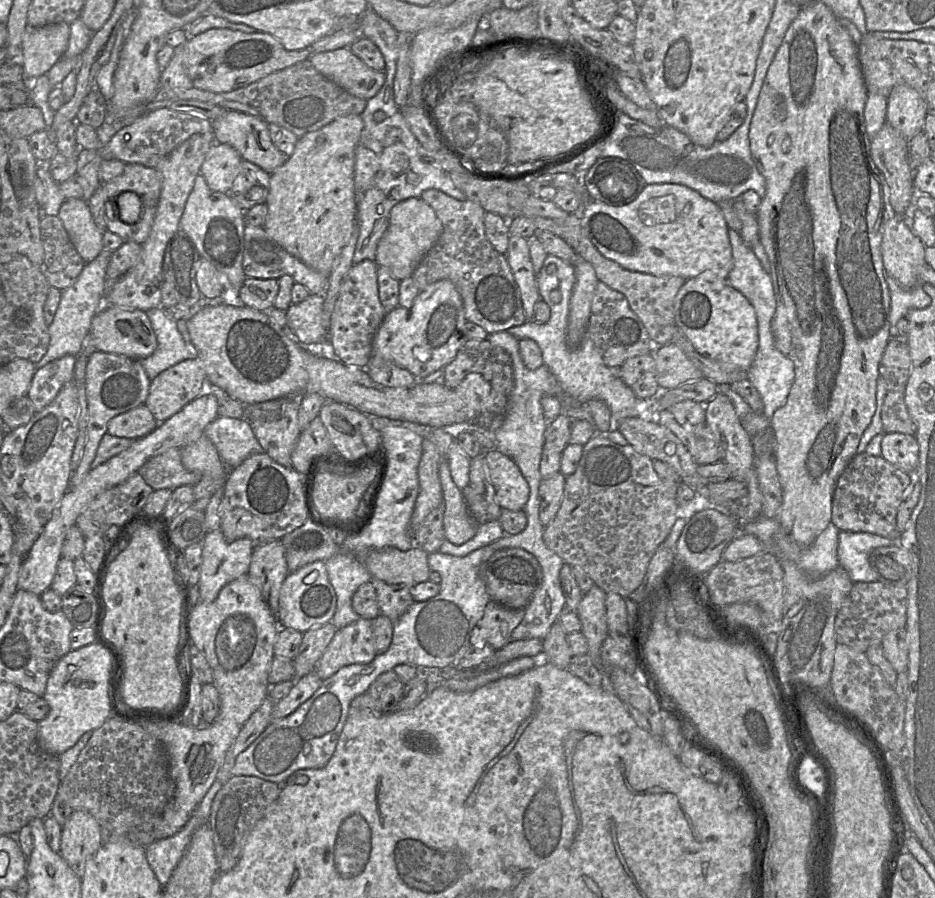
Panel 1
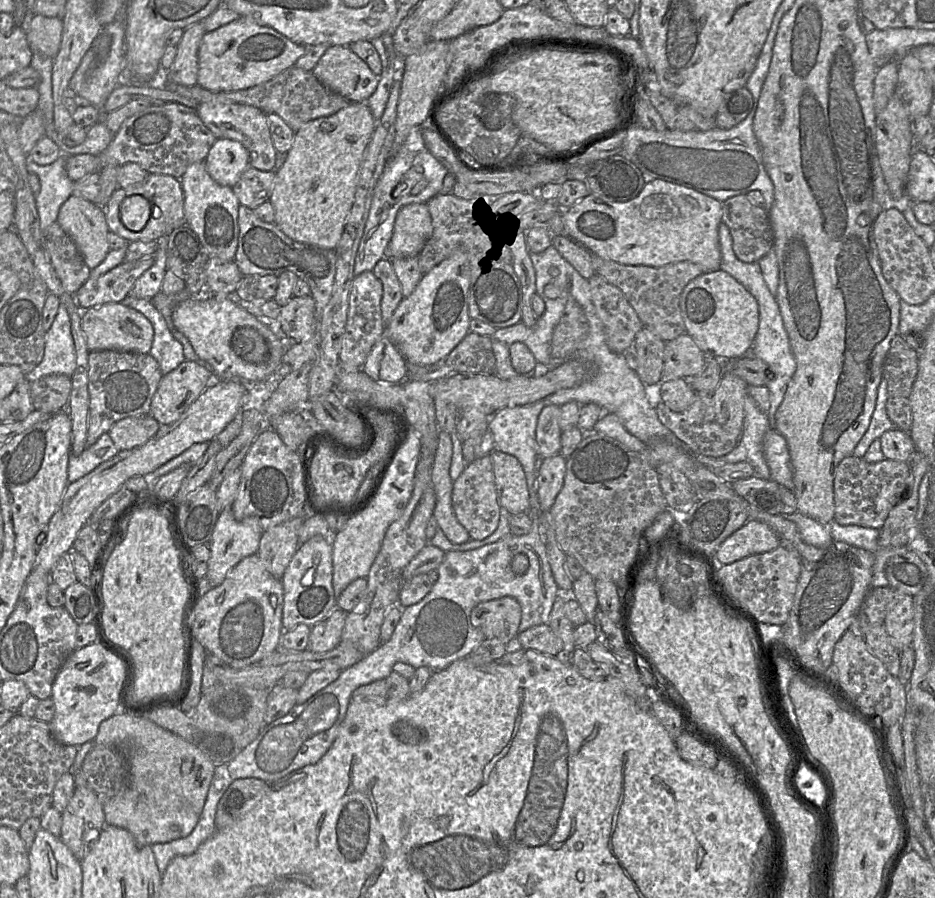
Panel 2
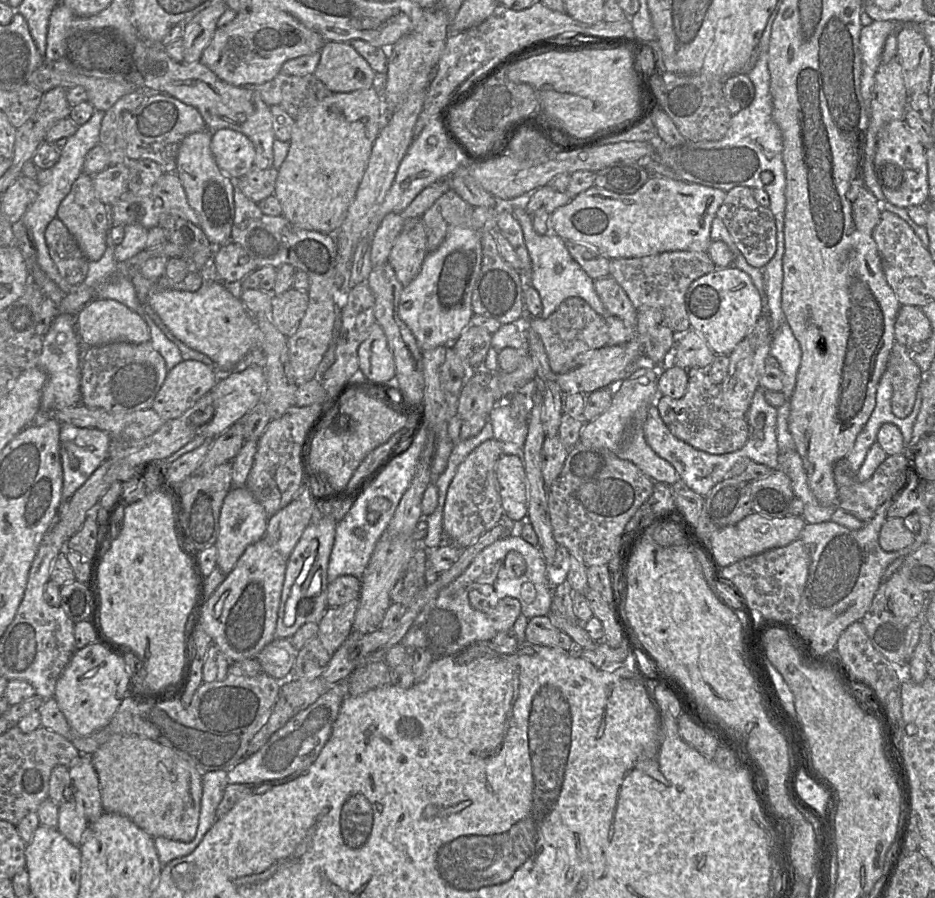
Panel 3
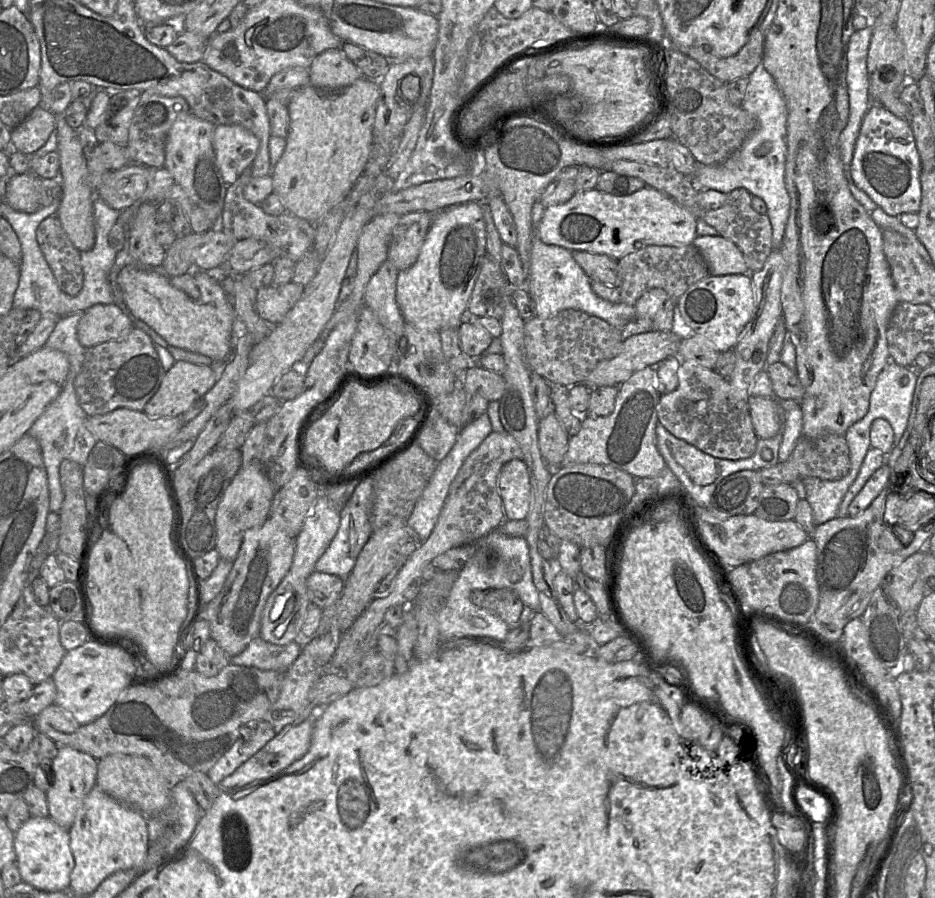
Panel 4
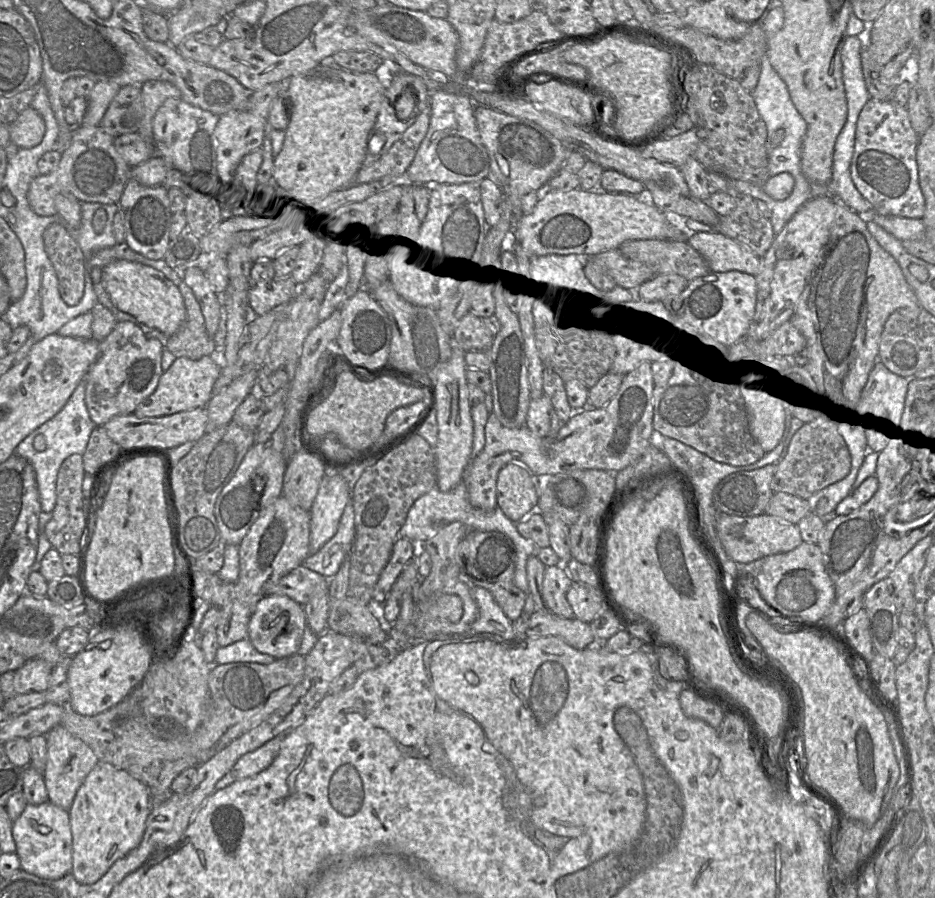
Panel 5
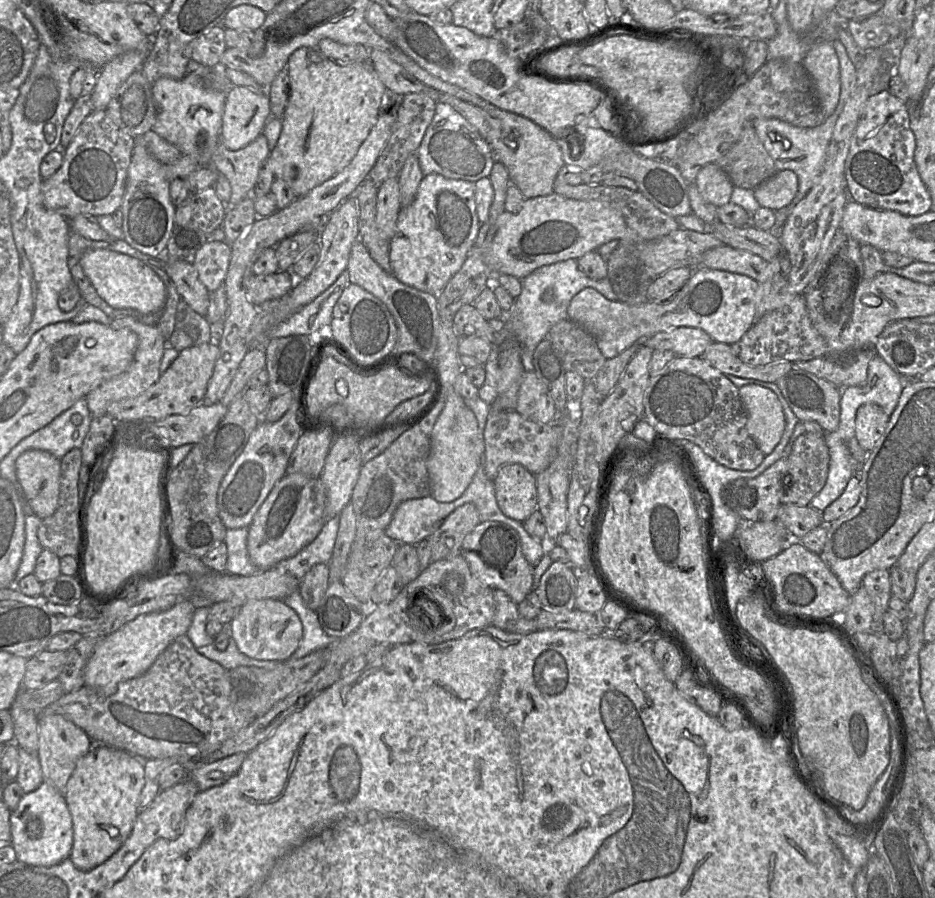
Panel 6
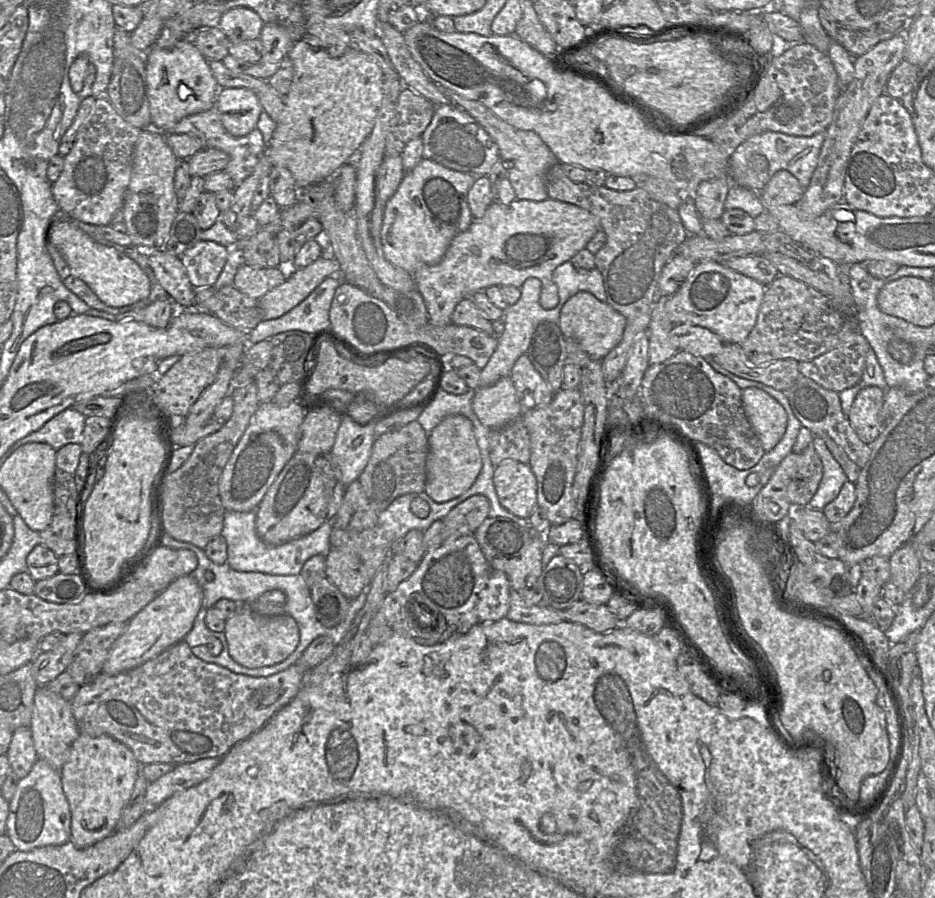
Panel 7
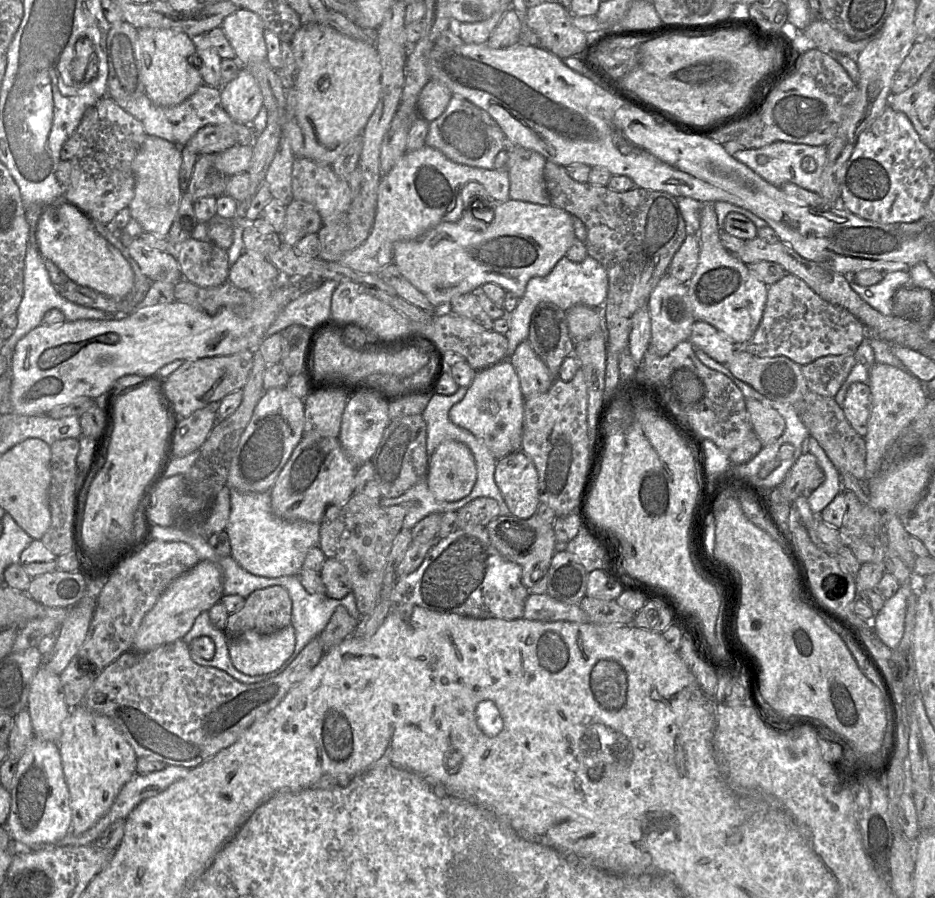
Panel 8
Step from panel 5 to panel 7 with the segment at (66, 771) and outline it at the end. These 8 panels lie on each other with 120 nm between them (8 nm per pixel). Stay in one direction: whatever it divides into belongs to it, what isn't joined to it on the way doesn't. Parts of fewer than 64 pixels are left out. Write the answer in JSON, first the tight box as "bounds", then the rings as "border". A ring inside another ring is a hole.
{"bounds":[30,686,81,772],"border":[[[39,686],[34,695],[30,730],[38,758],[45,760],[60,772],[68,758],[72,743],[81,733],[70,702],[51,692],[45,686]]]}

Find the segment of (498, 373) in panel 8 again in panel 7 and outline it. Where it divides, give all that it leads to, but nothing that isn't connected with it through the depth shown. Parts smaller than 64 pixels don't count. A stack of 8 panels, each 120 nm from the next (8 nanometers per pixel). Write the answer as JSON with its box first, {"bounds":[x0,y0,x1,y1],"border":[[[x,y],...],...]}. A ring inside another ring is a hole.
{"bounds":[472,377,522,429],"border":[[[511,377],[475,391],[472,409],[485,427],[499,429],[521,418],[522,412]]]}

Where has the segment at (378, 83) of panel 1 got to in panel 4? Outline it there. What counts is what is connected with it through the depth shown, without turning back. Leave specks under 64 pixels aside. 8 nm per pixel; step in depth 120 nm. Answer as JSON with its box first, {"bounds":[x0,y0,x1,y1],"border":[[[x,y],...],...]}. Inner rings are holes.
{"bounds":[308,47,363,89],"border":[[[341,47],[321,52],[314,58],[308,69],[309,84],[320,89],[345,87],[363,76]]]}

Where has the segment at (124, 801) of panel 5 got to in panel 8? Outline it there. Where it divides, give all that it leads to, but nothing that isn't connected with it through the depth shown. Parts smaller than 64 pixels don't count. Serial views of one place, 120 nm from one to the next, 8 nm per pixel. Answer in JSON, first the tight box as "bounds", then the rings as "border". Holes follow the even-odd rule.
{"bounds":[59,705,136,834],"border":[[[83,705],[71,708],[68,716],[61,724],[62,734],[59,739],[59,751],[65,781],[70,794],[72,813],[71,833],[81,834],[91,828],[111,807],[120,789],[136,773],[136,754],[116,728],[112,720],[86,709]]]}

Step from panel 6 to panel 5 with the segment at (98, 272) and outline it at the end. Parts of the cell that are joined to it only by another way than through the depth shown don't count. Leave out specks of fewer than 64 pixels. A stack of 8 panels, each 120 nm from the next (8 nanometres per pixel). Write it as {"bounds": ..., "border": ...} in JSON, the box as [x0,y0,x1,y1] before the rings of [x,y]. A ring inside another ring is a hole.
{"bounds":[102,260,186,337],"border":[[[117,260],[103,268],[102,281],[117,308],[147,326],[161,331],[168,337],[183,326],[186,320],[183,296],[179,287],[159,270],[138,262]]]}

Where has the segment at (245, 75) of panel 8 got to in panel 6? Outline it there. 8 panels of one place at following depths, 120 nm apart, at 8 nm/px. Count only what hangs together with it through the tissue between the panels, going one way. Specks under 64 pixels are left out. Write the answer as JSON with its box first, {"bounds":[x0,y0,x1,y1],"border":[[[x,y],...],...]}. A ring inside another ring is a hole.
{"bounds":[221,86,270,150],"border":[[[234,86],[226,93],[221,141],[229,150],[239,150],[263,134],[270,118],[267,88],[259,92],[244,86]]]}

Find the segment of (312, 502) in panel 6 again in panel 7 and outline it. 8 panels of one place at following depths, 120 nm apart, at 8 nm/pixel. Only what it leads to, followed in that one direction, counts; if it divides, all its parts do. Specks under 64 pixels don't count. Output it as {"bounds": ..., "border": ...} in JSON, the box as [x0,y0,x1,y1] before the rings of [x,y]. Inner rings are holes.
{"bounds":[256,452,346,546],"border":[[[296,452],[278,474],[256,508],[256,530],[267,544],[277,546],[305,536],[333,520],[344,498],[346,486],[330,453]]]}

